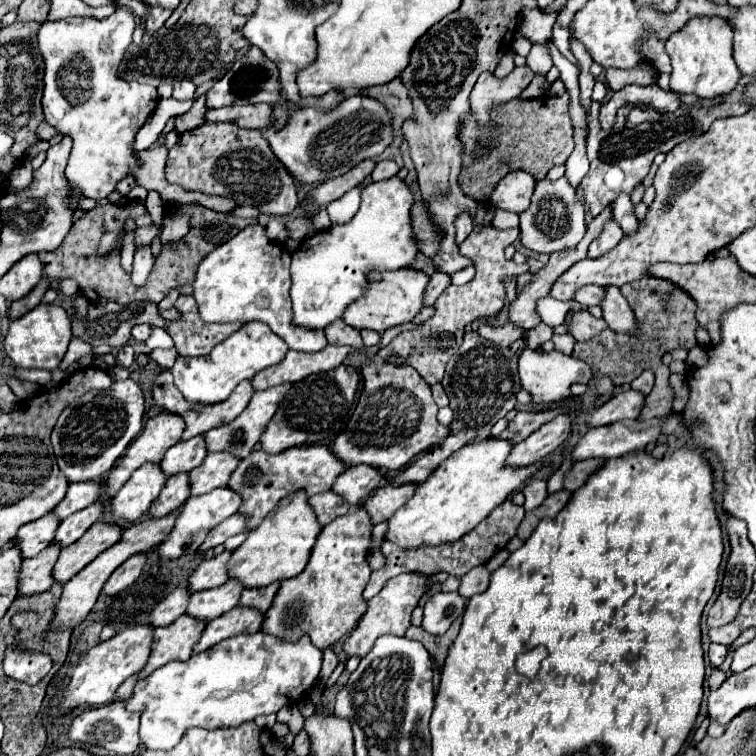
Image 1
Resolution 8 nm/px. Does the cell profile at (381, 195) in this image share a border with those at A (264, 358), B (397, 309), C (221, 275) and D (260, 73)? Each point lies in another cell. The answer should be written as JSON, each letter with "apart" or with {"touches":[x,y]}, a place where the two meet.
{"A":"apart","B":{"touches":[370,283]},"C":{"touches":[291,301]},"D":"apart"}

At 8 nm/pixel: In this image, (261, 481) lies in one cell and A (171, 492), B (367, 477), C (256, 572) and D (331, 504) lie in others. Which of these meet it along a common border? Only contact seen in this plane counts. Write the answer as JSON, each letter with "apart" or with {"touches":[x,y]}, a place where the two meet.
{"A":"apart","B":{"touches":[337,476]},"C":{"touches":[278,503]},"D":{"touches":[320,491]}}

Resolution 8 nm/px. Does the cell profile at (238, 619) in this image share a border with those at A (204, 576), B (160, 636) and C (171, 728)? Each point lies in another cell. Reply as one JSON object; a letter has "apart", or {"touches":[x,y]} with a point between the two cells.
{"A":"apart","B":{"touches":[200,637]},"C":{"touches":[226,639]}}

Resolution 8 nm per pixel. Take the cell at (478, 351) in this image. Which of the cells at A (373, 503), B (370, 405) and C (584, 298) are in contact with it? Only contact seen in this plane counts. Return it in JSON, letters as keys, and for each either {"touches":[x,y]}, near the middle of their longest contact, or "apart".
{"A":{"touches":[404,483]},"B":{"touches":[425,450]},"C":"apart"}

